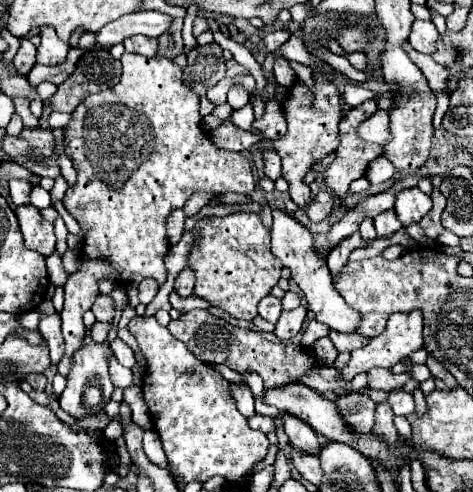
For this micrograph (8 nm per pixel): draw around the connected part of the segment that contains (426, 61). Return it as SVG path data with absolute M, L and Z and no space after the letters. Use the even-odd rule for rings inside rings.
M410 47L408 53L410 53L410 57L414 59L414 63L420 65L420 69L424 71L424 75L426 75L426 79L428 79L428 83L430 83L430 89L432 89L434 95L438 97L438 107L436 107L436 113L434 113L434 119L432 119L432 123L434 123L432 127L438 129L440 123L442 123L442 117L444 117L444 113L446 113L446 109L448 109L448 95L444 93L448 69L442 67L442 65L438 65L430 55L422 55L422 53L418 53L418 51L412 49L412 47Z

